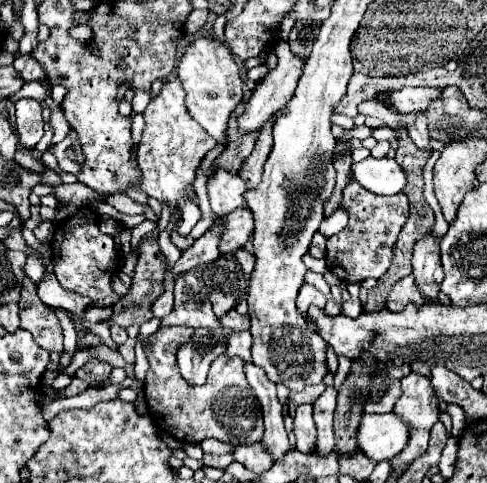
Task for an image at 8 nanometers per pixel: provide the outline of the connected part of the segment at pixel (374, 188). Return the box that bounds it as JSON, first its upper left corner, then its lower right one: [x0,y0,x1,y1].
[351,158,407,196]

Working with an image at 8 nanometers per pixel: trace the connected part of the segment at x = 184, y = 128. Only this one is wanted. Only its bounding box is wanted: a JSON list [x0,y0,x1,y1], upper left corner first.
[139,78,217,210]

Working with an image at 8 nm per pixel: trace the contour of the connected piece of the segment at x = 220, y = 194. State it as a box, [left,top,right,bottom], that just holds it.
[207,172,247,216]

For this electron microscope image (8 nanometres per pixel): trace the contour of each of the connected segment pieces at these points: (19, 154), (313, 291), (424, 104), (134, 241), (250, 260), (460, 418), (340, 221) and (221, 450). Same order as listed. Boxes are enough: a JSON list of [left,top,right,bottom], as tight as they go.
[[14,144,46,174],[297,284,327,314],[377,88,443,112],[131,219,157,253],[233,248,255,274],[447,404,465,437],[319,210,347,238],[201,440,233,454]]

